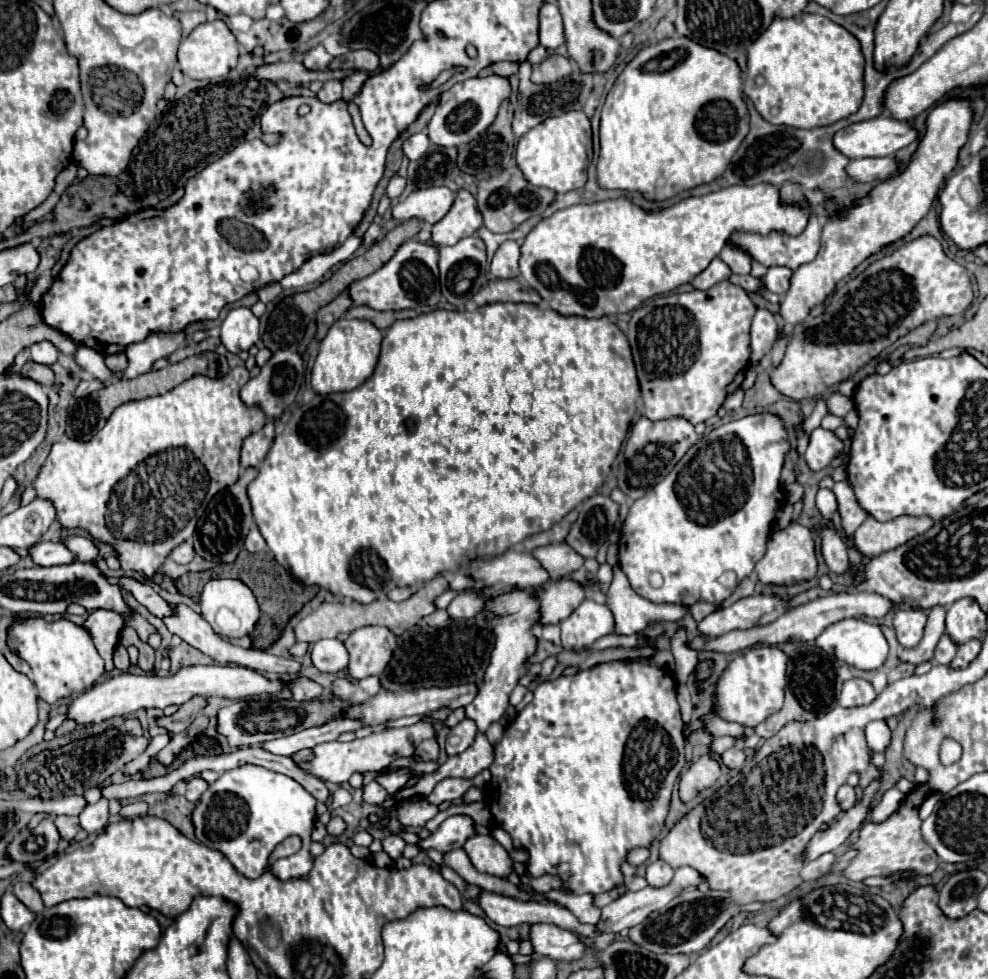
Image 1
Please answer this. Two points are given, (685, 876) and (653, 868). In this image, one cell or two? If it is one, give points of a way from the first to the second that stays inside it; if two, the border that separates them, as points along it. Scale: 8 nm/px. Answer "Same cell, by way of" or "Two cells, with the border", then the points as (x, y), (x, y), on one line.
Two cells, with the border (648, 886), (655, 888), (666, 887), (666, 885), (669, 885), (672, 882), (673, 876), (675, 875), (675, 870)

